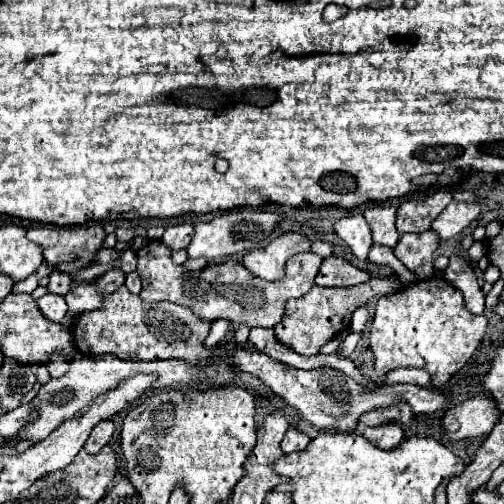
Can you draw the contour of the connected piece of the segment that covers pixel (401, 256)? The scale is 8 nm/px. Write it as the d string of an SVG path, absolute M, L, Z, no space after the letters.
M428 230L422 234L404 234L396 244L394 254L412 274L418 276L418 280L424 280L428 276L434 276L432 254L436 248L438 238Z

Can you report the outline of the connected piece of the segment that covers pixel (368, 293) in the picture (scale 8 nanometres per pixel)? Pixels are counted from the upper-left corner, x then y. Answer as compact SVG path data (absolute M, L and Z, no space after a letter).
M398 276L388 278L372 278L366 284L358 284L352 288L322 288L314 286L308 294L296 300L286 302L286 310L282 320L274 326L276 340L288 348L292 348L300 356L312 356L318 354L318 350L330 342L338 332L344 332L350 324L350 318L356 308L366 306L372 298L384 298L388 294L394 294L400 288Z

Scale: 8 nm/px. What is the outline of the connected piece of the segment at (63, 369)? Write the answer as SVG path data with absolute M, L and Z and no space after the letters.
M56 354L56 358L52 358L47 369L51 377L58 378L68 371L69 364L70 362L64 362L64 358L60 358L60 354Z

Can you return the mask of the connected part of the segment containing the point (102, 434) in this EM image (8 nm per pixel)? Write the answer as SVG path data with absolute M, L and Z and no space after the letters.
M110 420L98 422L98 424L92 428L92 432L90 432L90 436L88 436L86 444L84 444L84 450L86 450L88 454L96 454L102 446L108 444L112 432L114 432L114 424L112 424Z

